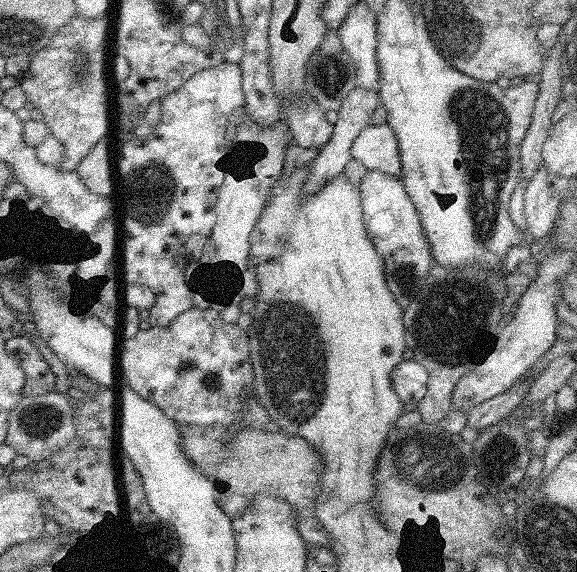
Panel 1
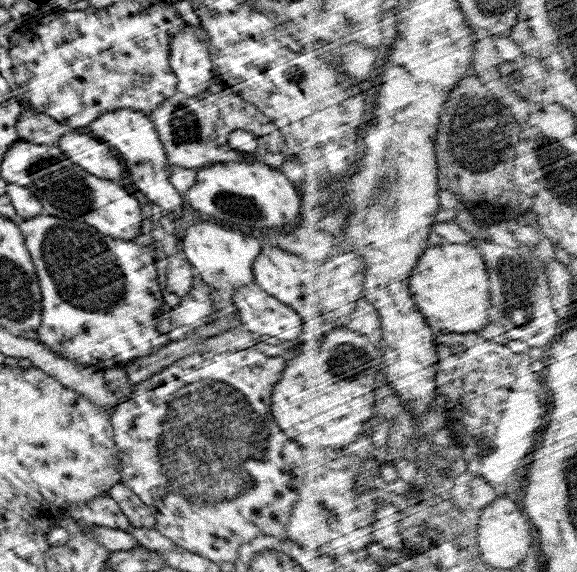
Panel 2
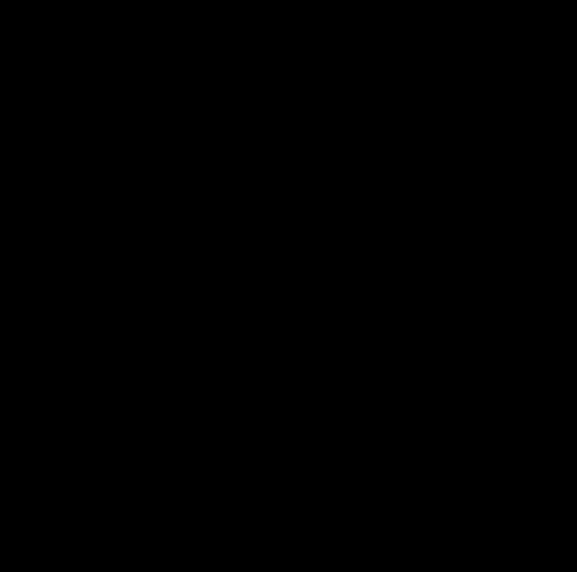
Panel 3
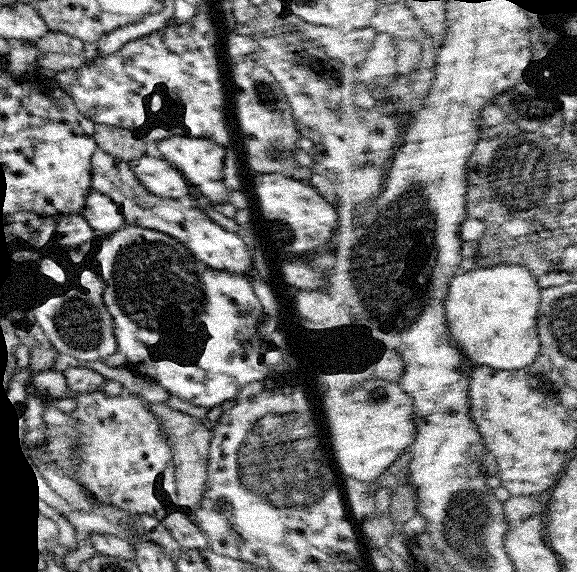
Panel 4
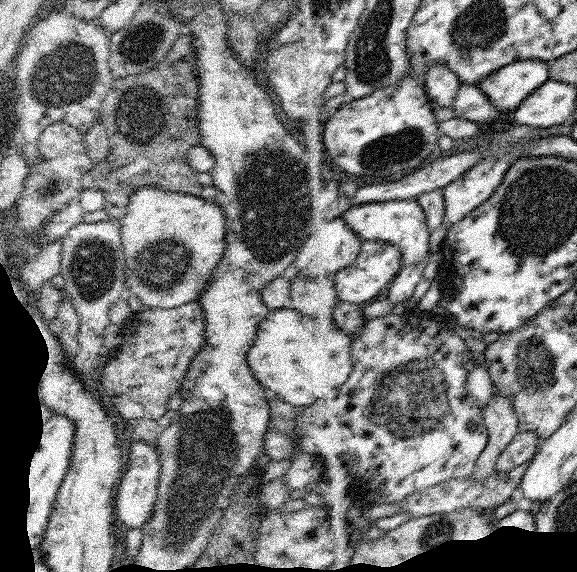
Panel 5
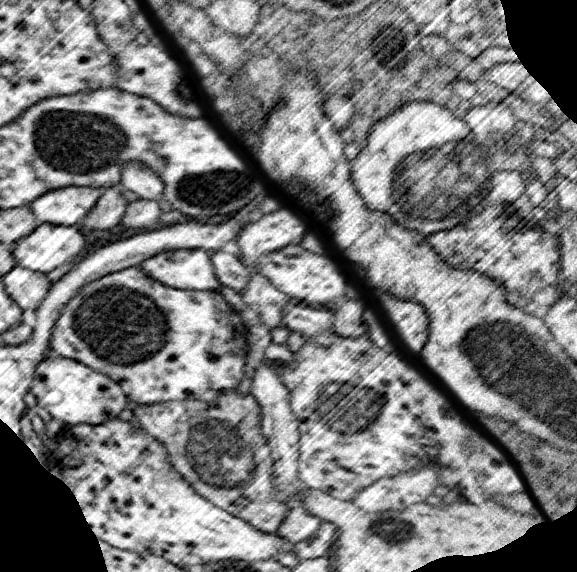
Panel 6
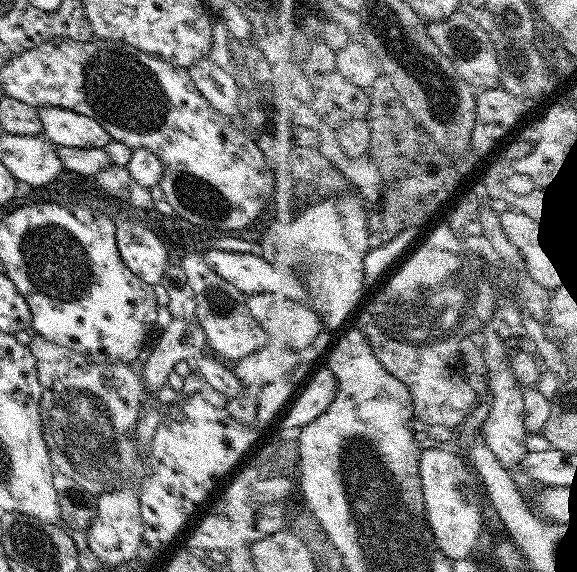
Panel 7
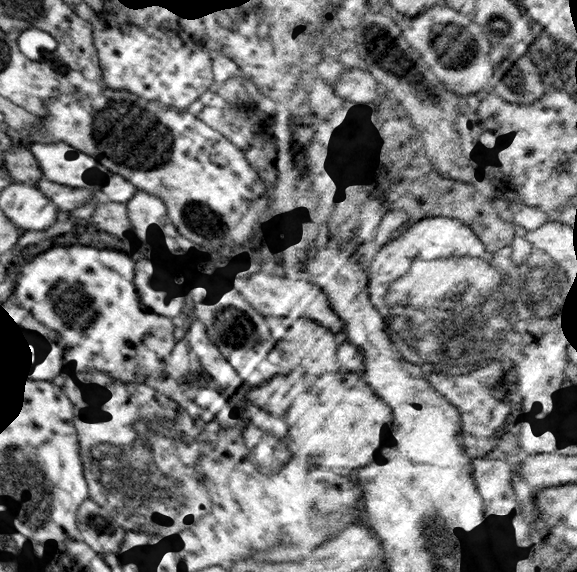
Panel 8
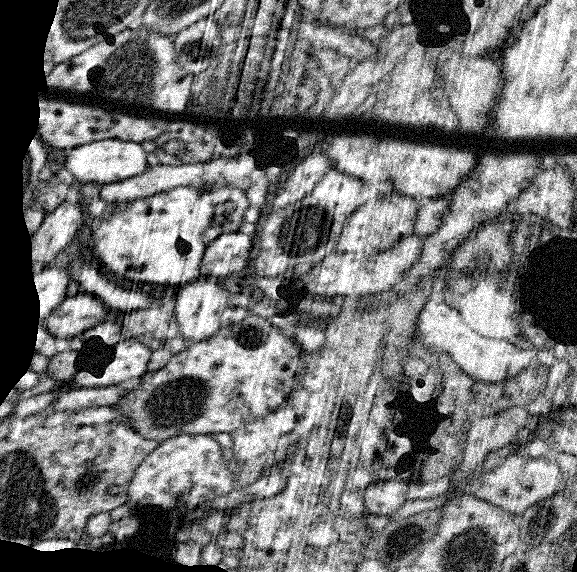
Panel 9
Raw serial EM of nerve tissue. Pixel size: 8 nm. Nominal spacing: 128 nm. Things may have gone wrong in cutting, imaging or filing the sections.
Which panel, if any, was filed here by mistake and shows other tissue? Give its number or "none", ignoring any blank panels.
1

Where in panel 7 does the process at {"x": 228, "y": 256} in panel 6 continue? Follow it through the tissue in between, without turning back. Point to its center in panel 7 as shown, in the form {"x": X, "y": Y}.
{"x": 183, "y": 305}

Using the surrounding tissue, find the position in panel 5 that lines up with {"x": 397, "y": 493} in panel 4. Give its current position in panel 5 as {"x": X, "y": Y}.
{"x": 272, "y": 418}

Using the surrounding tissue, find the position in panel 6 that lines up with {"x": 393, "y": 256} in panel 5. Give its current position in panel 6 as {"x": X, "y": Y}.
{"x": 274, "y": 276}

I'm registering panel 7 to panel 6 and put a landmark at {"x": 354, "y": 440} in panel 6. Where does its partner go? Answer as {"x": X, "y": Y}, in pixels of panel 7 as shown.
{"x": 189, "y": 492}

